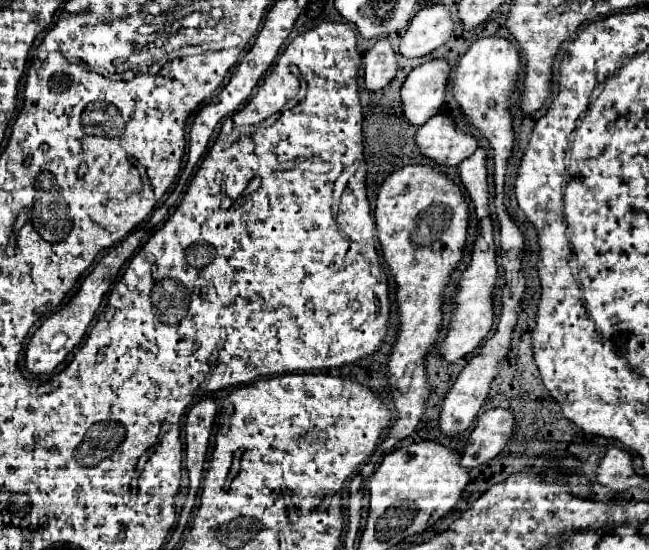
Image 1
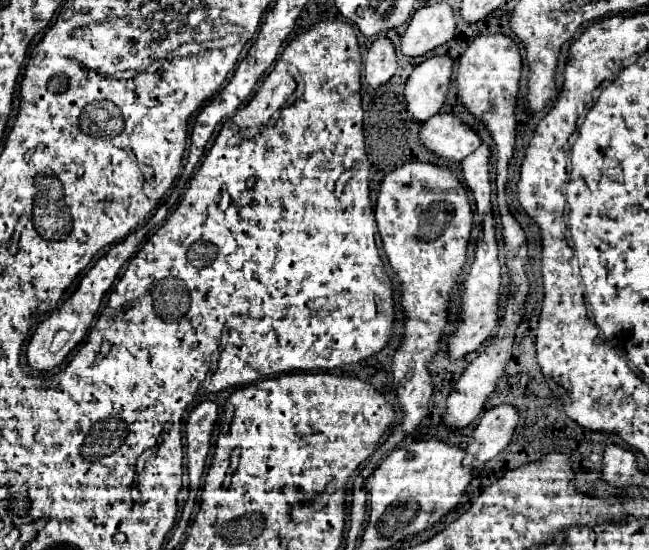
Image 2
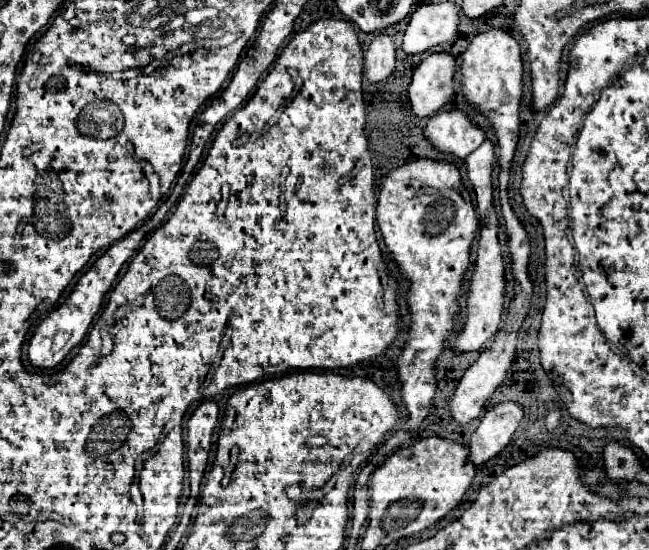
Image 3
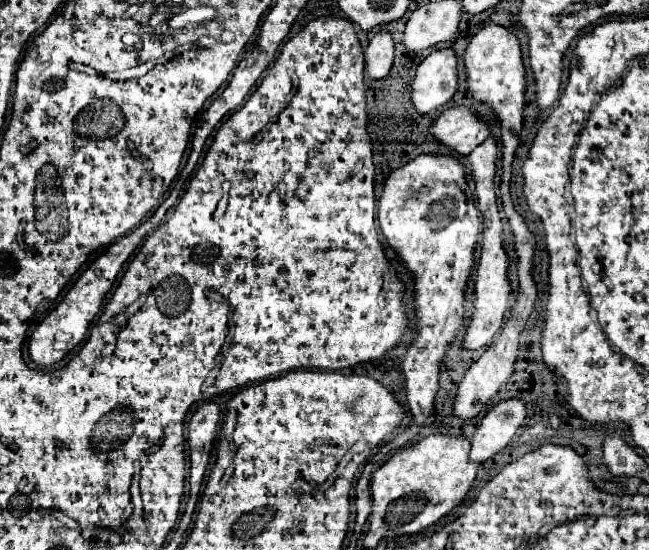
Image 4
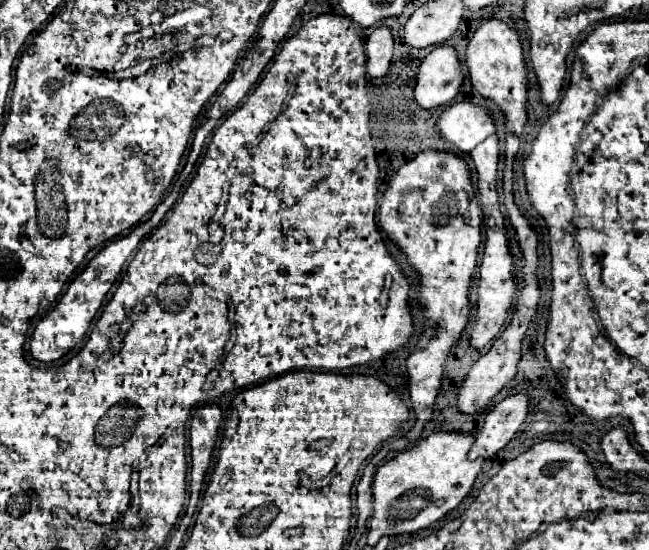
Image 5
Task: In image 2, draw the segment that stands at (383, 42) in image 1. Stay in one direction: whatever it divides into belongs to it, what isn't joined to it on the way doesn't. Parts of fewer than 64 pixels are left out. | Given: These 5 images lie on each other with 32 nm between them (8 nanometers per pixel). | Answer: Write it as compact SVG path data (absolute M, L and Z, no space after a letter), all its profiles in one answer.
M378 36L364 54L364 78L370 86L386 84L396 72L394 44L386 36Z

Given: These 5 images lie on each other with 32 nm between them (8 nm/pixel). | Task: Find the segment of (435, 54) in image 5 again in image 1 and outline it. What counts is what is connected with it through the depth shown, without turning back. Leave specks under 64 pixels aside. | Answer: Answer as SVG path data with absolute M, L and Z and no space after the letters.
M434 58L416 66L402 86L402 114L410 124L422 126L430 116L440 112L448 90L450 64Z

